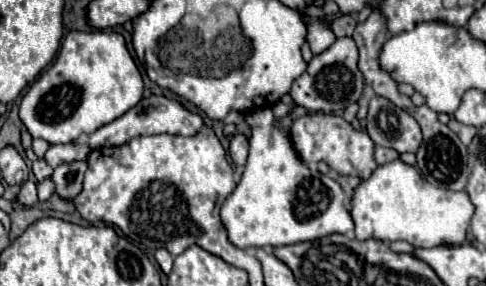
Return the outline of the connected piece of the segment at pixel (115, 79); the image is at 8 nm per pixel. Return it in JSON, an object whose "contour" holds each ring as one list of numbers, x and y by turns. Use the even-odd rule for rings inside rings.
{"contour":[[71,31,57,55,57,59,51,63,49,69,45,69,27,89,21,107,19,117,29,129,33,139,45,139,51,145,57,143,71,143,81,133,93,133,99,127,115,121,123,113,127,113,131,107,135,107,143,97,143,79,141,73,127,51,125,39,119,33,105,33,105,31]]}

